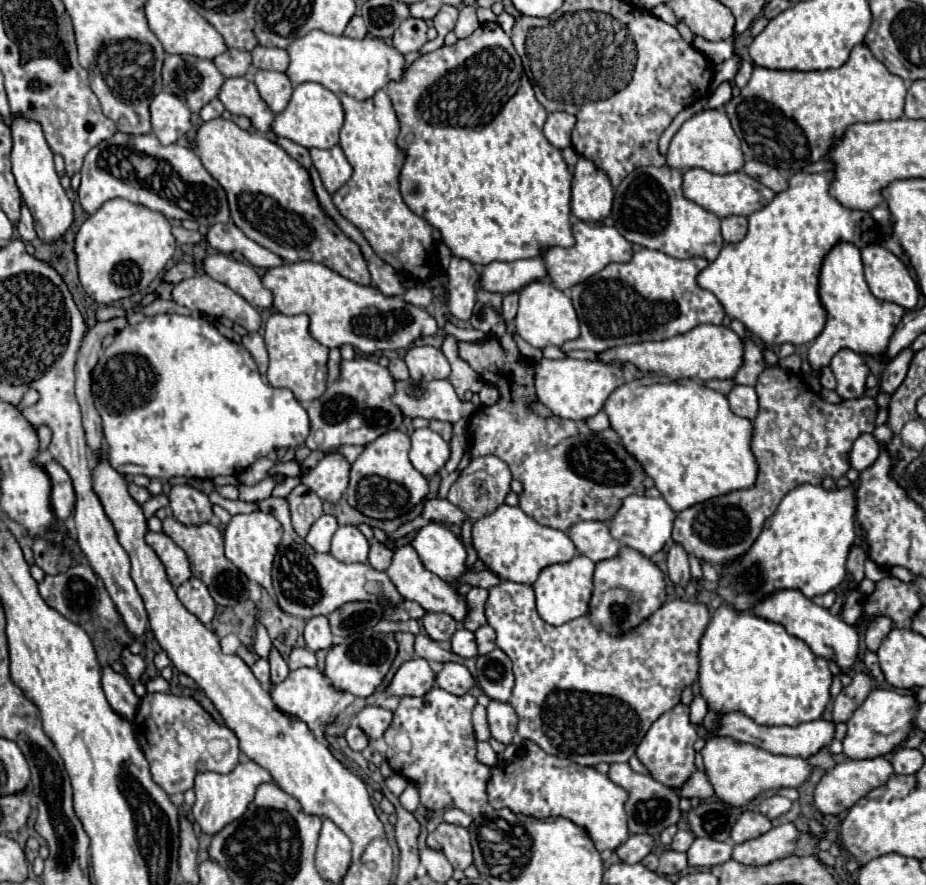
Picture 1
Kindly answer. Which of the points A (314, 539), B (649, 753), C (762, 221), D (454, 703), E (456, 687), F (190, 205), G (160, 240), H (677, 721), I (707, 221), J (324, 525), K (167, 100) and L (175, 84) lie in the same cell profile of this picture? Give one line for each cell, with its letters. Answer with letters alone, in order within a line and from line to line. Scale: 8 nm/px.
A J
B H
C
D
E
F
G
I
K
L

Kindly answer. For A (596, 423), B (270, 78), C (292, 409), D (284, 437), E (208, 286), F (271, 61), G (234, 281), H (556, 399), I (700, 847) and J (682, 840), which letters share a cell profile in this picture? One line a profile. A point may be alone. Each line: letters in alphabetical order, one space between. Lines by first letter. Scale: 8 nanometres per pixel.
A
B
C D
E
F
G
H
I
J

